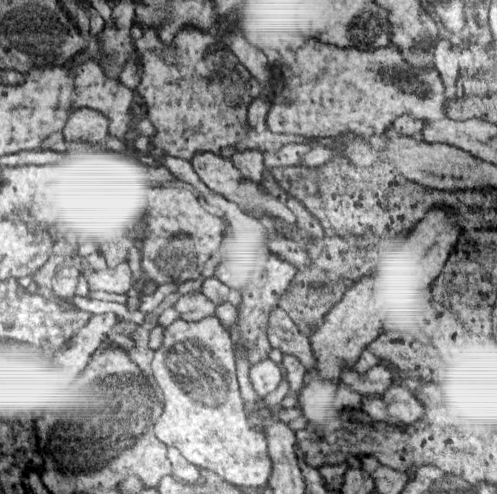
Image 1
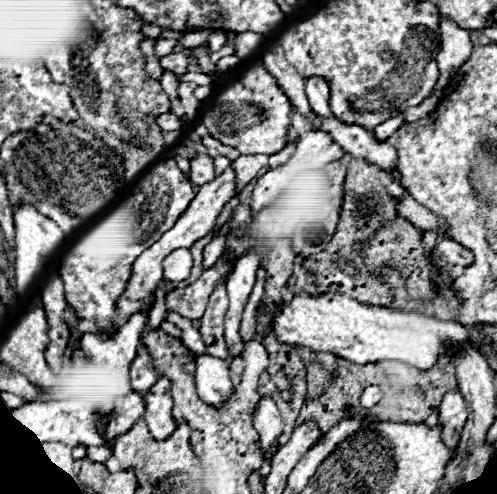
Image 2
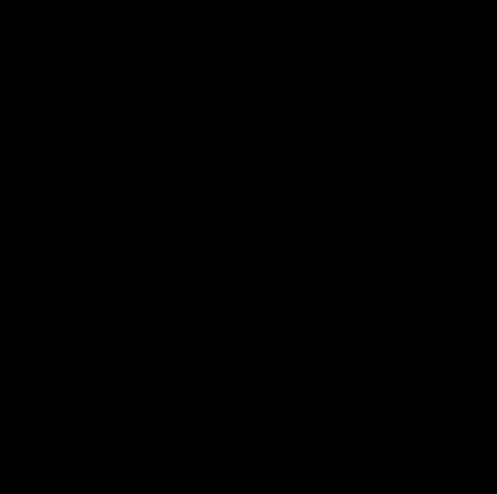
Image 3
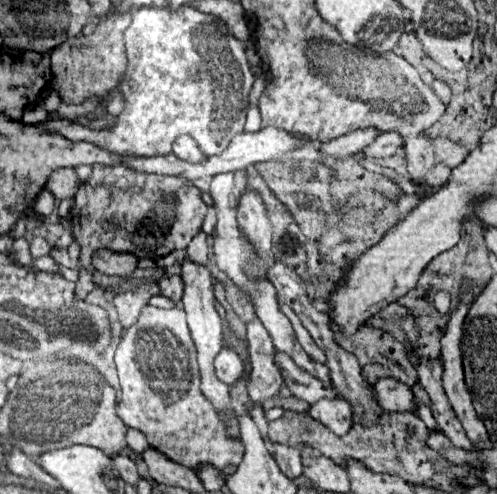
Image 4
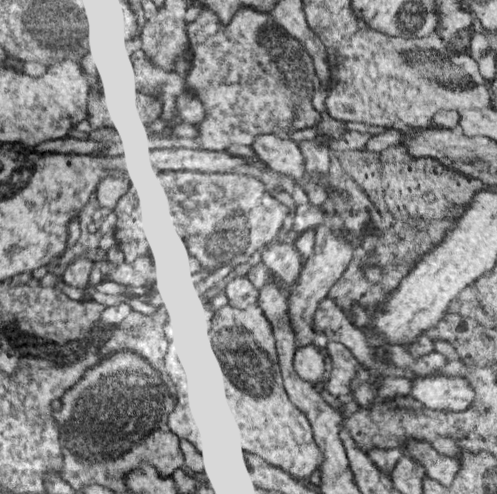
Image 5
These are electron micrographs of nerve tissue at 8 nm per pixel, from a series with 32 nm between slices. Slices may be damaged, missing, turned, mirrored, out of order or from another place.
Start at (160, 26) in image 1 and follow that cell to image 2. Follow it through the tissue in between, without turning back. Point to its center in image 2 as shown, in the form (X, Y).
(472, 11)

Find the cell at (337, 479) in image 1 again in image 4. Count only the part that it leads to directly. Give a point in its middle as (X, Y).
(288, 458)

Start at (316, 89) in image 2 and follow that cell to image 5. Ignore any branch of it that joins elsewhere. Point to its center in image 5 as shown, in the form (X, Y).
(284, 155)

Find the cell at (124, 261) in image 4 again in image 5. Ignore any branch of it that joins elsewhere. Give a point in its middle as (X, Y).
(142, 273)

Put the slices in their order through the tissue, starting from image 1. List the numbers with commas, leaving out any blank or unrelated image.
1, 5, 2, 4

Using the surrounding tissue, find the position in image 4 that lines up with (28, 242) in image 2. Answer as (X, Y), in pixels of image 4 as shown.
(76, 479)

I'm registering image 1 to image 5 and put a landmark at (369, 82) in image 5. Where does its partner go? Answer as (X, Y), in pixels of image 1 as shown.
(317, 94)

